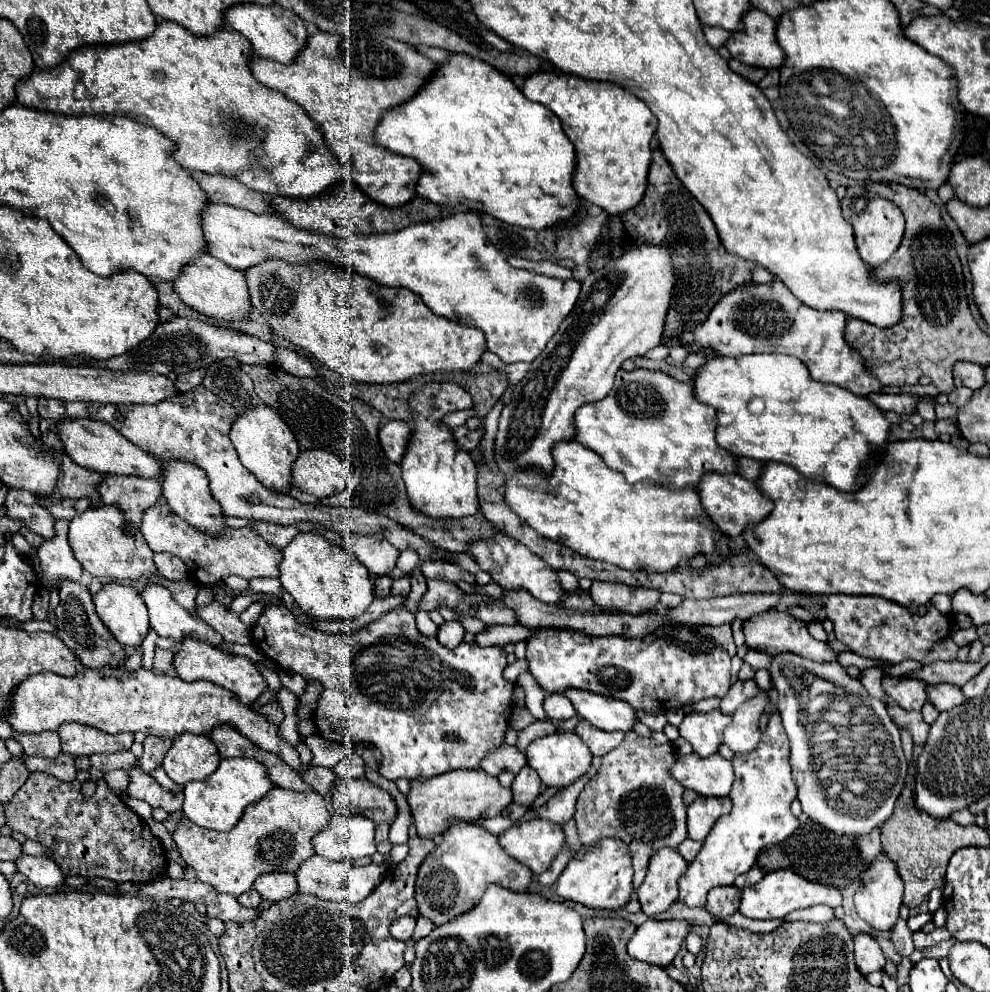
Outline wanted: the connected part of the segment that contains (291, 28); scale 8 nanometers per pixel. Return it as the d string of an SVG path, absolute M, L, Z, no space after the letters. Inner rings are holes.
M252 3L234 5L224 15L224 21L228 23L228 27L242 33L252 43L254 55L262 57L262 59L272 59L272 61L280 61L280 63L288 65L288 63L294 63L296 55L306 47L308 31L306 31L304 21L296 13L280 7L278 3L268 5L268 7L252 5Z

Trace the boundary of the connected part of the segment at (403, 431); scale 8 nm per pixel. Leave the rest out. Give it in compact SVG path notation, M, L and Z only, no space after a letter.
M388 421L384 427L380 427L382 449L388 455L388 459L394 463L400 463L400 459L404 457L410 437L412 437L412 429L404 421Z

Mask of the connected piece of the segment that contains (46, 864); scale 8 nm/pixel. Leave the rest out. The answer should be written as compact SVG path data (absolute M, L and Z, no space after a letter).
M20 855L16 859L16 871L26 875L36 887L60 887L64 883L64 873L48 857Z

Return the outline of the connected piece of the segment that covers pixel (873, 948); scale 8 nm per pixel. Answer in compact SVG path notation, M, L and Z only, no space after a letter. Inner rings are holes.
M862 933L854 937L854 961L862 975L868 975L872 971L882 971L886 965L886 957L878 941Z

